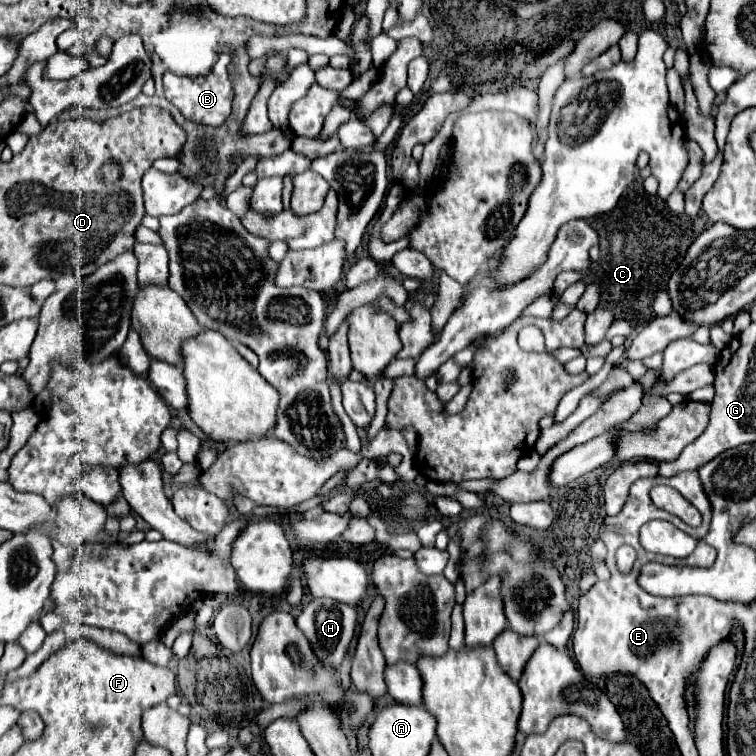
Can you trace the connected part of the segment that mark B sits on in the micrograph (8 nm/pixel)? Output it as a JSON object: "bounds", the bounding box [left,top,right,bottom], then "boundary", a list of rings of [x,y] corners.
{"bounds":[164,54,234,126],"boundary":[[[220,54],[220,60],[214,64],[212,72],[204,78],[182,78],[172,72],[164,74],[164,94],[166,98],[180,108],[180,112],[204,126],[220,126],[232,112],[232,100],[234,100],[234,90],[228,74],[228,64],[230,64],[230,54]]]}

